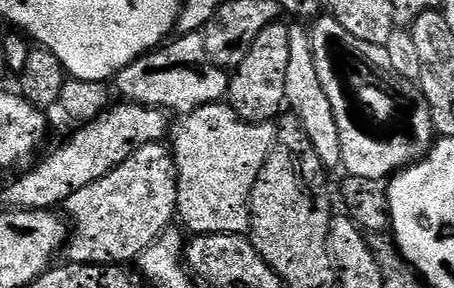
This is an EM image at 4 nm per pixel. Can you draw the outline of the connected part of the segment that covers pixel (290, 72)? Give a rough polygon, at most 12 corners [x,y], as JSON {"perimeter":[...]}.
{"perimeter":[[289,26],[287,110],[326,169],[342,163],[334,108],[314,65],[309,28]]}

